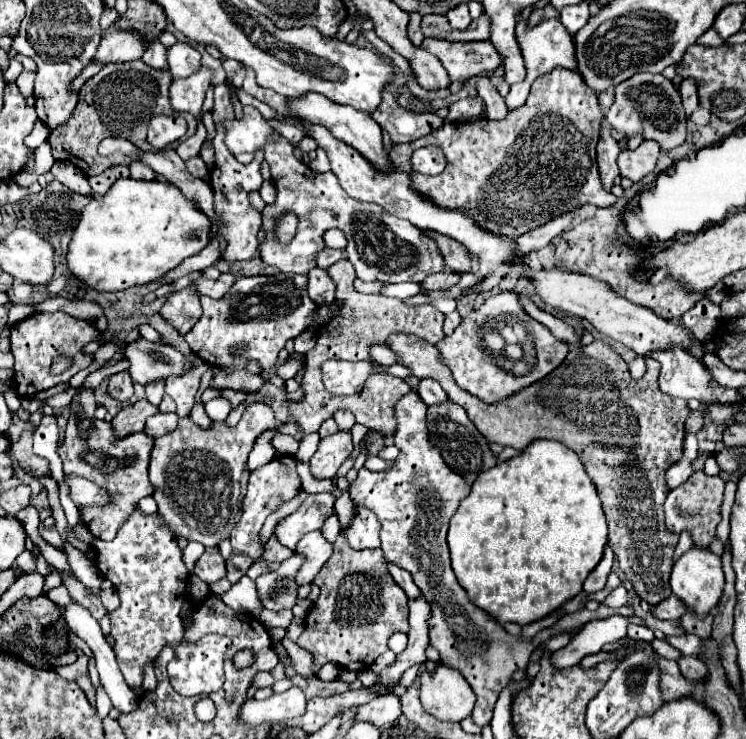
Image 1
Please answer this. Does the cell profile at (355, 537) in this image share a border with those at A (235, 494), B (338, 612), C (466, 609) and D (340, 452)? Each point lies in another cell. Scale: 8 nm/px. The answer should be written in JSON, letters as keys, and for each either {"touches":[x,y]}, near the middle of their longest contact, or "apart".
{"A":"apart","B":{"touches":[355,548]},"C":{"touches":[376,516]},"D":"apart"}

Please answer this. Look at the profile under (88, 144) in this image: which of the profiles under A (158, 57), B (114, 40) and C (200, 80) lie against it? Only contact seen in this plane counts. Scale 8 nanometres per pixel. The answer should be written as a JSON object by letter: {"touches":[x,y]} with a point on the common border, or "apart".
{"A":{"touches":[151,66]},"B":{"touches":[122,61]},"C":{"touches":[169,98]}}

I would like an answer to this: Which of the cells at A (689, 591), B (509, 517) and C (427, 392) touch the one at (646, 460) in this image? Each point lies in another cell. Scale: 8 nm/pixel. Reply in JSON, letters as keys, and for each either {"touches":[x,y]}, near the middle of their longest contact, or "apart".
{"A":{"touches":[669,577]},"B":{"touches":[586,474]},"C":{"touches":[439,383]}}

